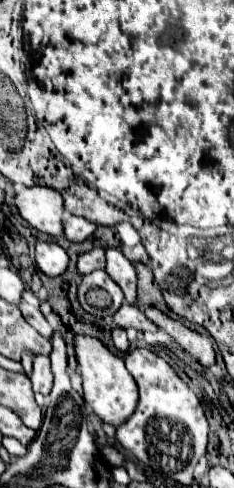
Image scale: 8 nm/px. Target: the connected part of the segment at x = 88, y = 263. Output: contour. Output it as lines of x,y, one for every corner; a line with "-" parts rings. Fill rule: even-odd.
92,249
92,251
86,251
78,257
78,275
88,275
96,269
104,269
104,249

